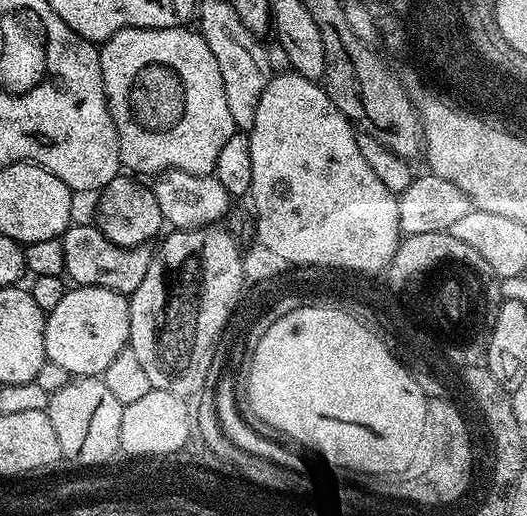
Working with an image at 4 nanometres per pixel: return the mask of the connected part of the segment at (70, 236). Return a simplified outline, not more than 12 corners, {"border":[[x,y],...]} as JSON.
{"border":[[72,224],[61,241],[75,286],[124,296],[153,253],[118,246],[95,224]]}

